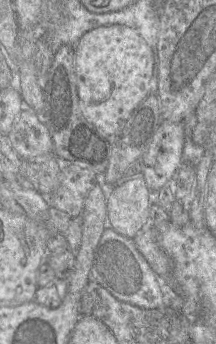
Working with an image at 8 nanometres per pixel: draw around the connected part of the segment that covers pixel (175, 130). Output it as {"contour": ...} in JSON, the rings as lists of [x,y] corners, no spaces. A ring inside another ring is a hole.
{"contour":[[[162,121],[141,157],[142,176],[151,192],[171,182],[183,163],[183,122]]]}

